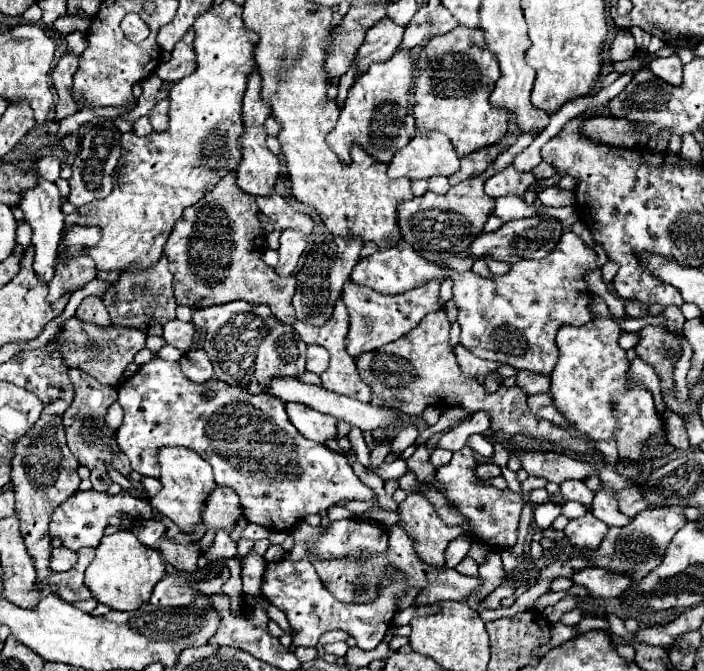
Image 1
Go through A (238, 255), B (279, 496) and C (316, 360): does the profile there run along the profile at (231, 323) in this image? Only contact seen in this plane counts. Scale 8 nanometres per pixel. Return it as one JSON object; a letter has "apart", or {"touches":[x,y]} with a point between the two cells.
{"A":{"touches":[248,303]},"B":{"touches":[238,385]},"C":{"touches":[305,357]}}

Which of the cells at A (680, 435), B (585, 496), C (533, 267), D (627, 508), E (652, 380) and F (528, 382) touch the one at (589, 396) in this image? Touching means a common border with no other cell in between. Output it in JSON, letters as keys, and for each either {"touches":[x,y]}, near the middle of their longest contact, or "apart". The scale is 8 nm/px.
{"A":{"touches":[664,426]},"B":"apart","C":{"touches":[556,341]},"D":"apart","E":{"touches":[646,388]},"F":{"touches":[549,383]}}

